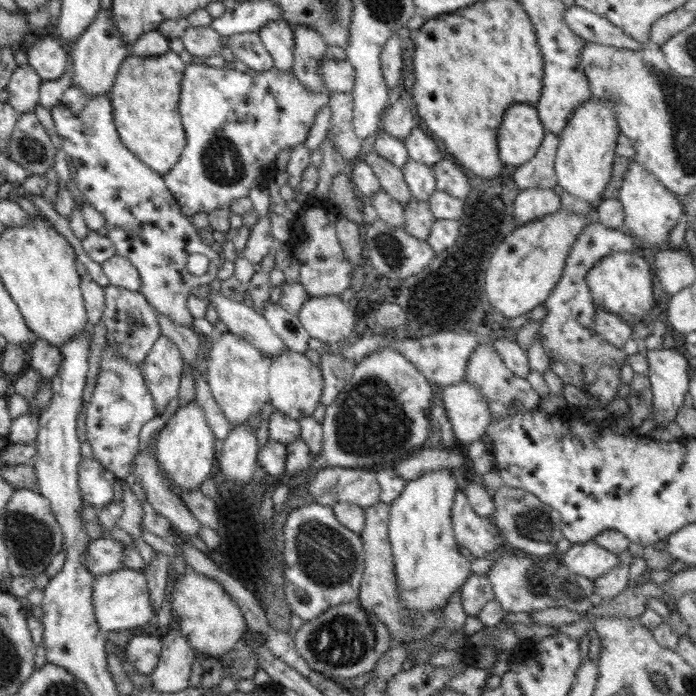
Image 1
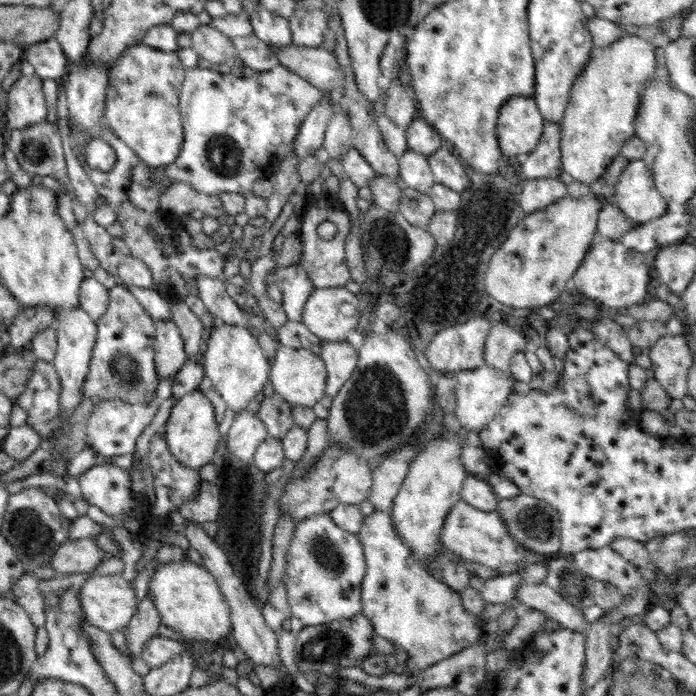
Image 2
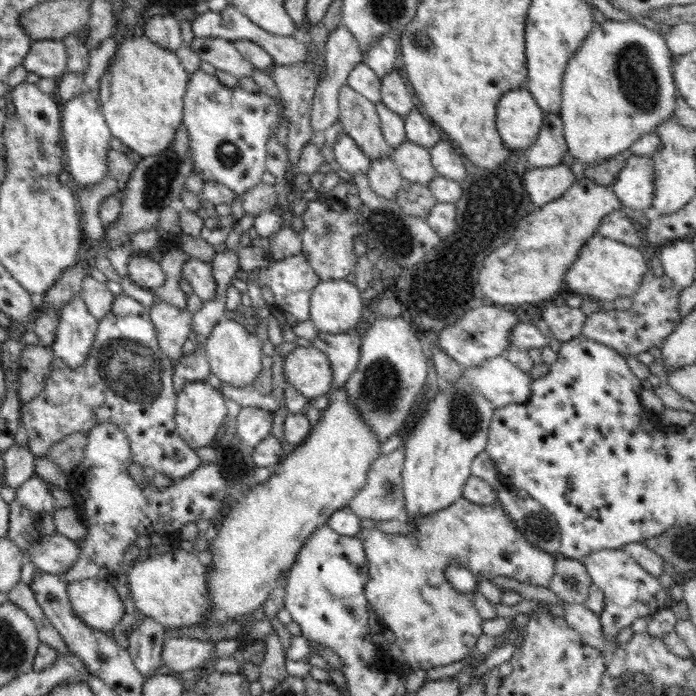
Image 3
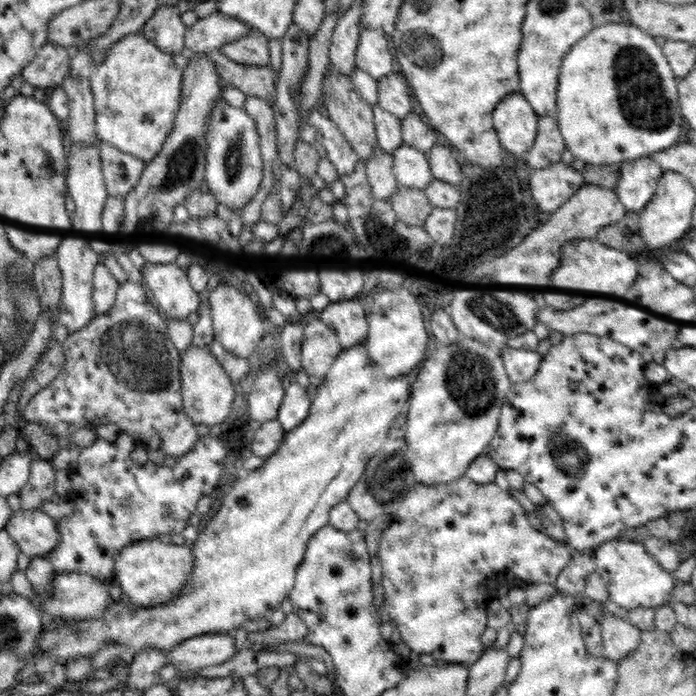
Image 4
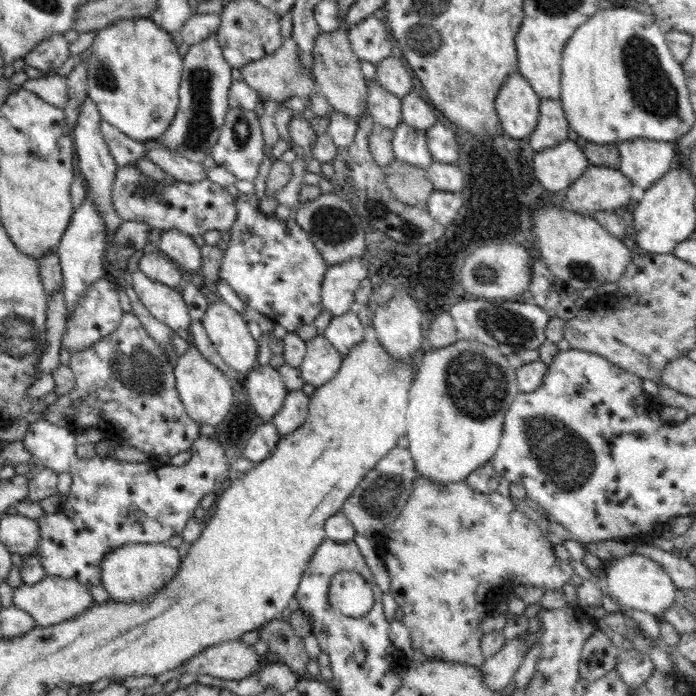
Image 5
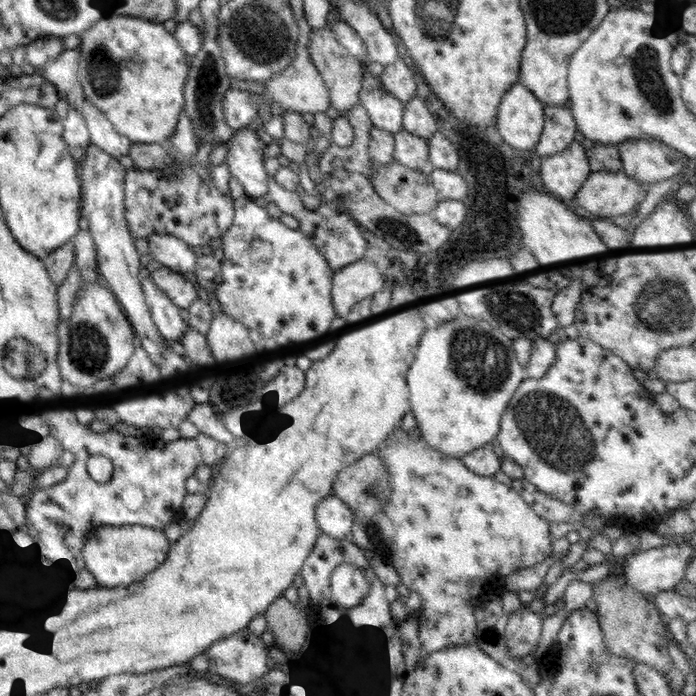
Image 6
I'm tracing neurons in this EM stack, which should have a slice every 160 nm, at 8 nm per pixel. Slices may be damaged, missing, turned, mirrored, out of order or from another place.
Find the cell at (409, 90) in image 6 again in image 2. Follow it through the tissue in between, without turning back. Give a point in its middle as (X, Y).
(398, 108)

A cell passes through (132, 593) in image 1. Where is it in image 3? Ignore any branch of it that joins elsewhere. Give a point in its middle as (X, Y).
(95, 602)

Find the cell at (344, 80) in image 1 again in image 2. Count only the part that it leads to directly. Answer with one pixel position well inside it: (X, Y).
(318, 66)

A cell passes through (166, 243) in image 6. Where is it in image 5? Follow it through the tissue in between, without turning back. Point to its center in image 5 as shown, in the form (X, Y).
(180, 248)

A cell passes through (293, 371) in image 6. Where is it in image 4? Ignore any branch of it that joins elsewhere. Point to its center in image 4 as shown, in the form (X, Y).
(296, 408)

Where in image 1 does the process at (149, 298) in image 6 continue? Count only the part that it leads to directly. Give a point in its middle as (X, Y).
(163, 368)

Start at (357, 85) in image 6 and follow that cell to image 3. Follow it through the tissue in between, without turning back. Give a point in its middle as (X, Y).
(358, 116)

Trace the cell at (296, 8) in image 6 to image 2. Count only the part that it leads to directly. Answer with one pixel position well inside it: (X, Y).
(215, 47)

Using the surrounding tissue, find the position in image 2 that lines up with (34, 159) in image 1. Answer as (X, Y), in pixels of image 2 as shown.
(34, 159)

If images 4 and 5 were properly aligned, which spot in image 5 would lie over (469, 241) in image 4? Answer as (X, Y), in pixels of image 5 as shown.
(471, 229)

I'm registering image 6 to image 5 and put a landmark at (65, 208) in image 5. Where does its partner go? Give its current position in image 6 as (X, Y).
(68, 222)

